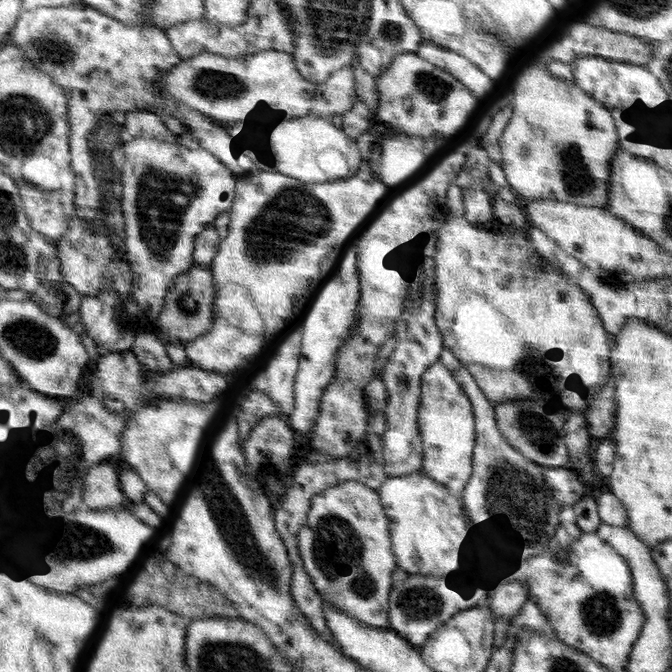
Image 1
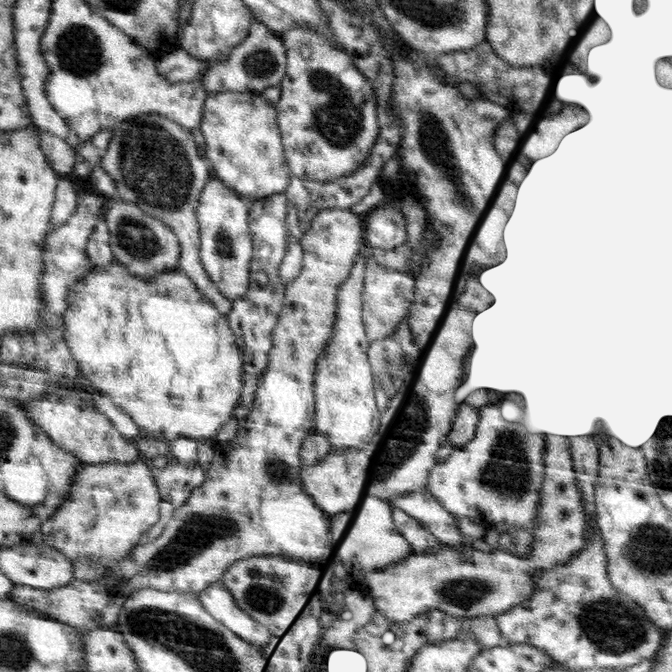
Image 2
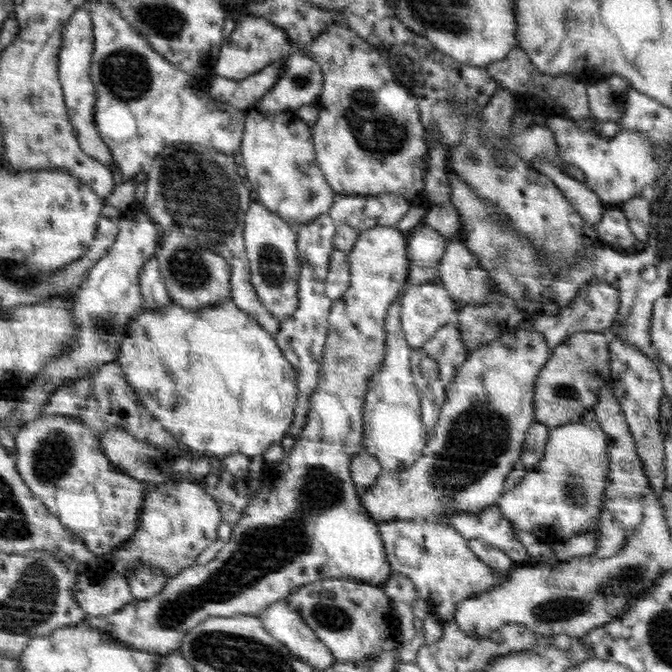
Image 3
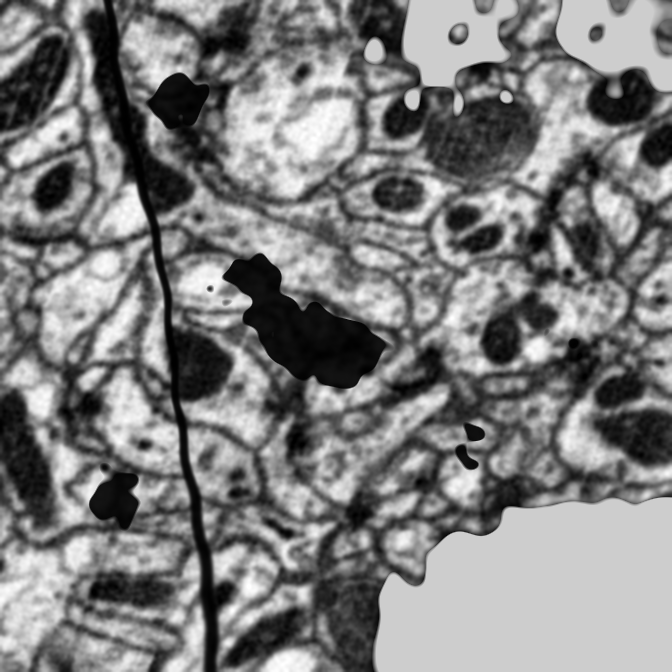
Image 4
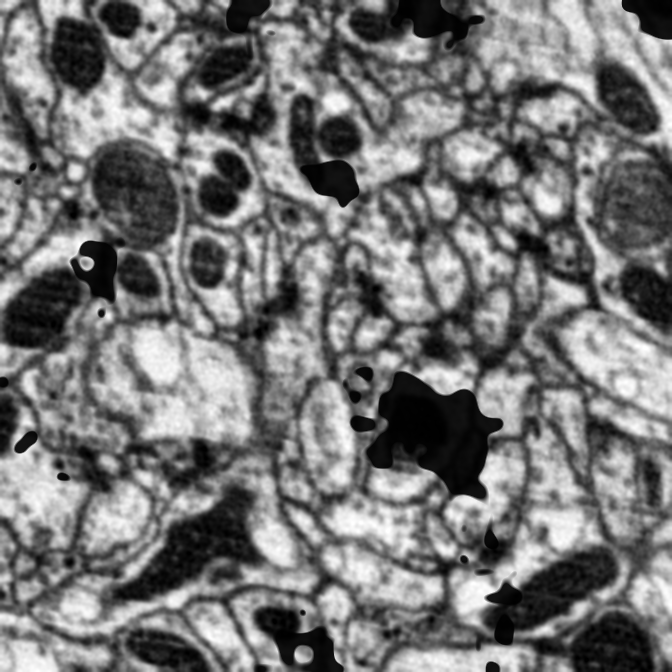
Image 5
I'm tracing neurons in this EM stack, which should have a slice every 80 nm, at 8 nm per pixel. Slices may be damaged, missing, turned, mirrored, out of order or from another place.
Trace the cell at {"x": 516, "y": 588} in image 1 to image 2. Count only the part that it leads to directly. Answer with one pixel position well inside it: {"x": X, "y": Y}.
{"x": 179, "y": 67}

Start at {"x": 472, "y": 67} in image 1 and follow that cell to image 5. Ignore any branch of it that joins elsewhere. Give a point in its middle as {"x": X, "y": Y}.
{"x": 211, "y": 620}

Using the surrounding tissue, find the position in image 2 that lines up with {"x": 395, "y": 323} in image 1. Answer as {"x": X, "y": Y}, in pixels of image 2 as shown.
{"x": 270, "y": 342}

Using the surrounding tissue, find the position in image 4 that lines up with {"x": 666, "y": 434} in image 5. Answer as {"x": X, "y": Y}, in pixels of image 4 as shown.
{"x": 174, "y": 614}

